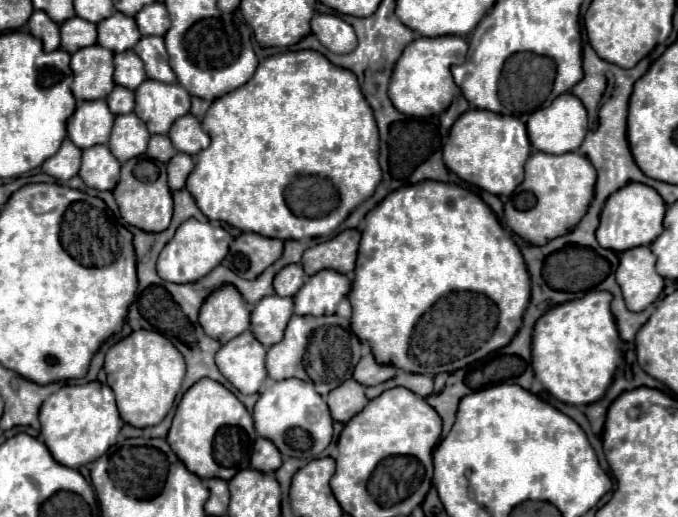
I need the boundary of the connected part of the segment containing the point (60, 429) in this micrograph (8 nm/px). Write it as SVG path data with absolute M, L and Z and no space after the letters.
M88 382L84 386L62 386L58 392L46 398L40 408L40 434L56 462L68 468L80 468L104 454L116 444L122 428L122 418L116 408L110 386L100 382Z

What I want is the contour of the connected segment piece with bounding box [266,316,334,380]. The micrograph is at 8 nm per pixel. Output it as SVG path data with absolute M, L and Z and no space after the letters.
M292 316L284 334L284 340L274 344L266 354L266 370L272 380L300 378L308 380L302 358L306 352L308 336L326 324L332 324L332 316Z

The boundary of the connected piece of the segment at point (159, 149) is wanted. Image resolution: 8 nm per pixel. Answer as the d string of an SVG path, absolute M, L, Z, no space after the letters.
M152 136L150 144L148 144L148 156L152 160L160 160L160 162L168 162L172 158L172 154L176 154L172 142L168 136Z

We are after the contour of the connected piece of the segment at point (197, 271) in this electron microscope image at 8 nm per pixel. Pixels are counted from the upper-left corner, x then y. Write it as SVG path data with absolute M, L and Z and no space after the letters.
M190 218L188 222L182 222L178 226L174 238L160 252L156 262L158 276L174 284L198 282L200 278L204 278L204 274L210 274L226 258L230 242L232 242L232 236L222 226L210 224L210 222L198 222L196 218Z

